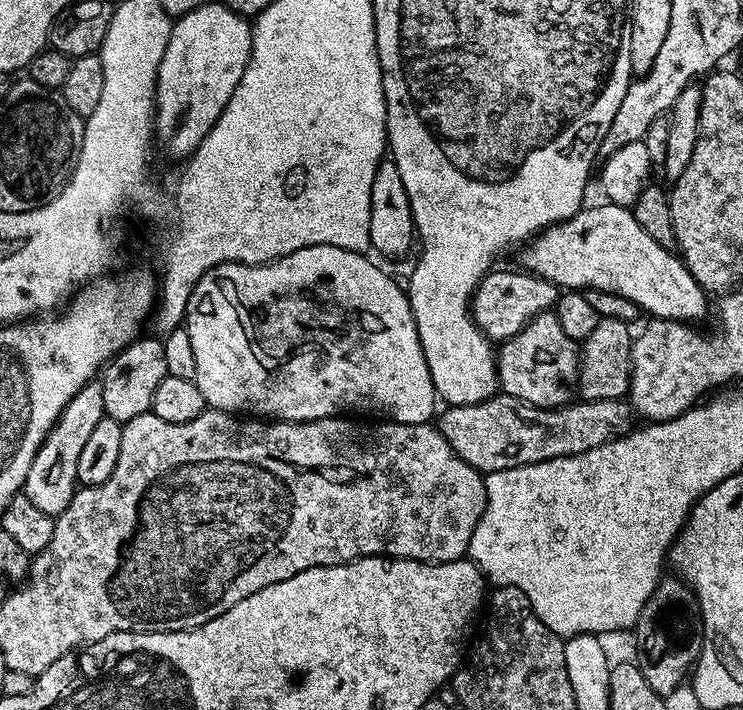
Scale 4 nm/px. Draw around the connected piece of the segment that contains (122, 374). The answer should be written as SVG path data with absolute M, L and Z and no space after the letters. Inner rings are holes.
M137 338L126 345L103 369L102 402L105 416L123 422L130 418L138 418L143 412L151 409L154 390L158 390L158 382L168 375L166 350L163 339L144 339Z

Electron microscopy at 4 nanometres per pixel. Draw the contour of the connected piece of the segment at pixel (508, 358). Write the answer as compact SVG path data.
M555 311L538 314L514 338L503 341L495 358L498 388L503 395L539 408L562 408L573 403L574 389L580 379L580 348L562 330Z

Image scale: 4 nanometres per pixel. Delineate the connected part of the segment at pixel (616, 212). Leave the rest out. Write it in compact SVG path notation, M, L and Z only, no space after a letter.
M600 202L597 208L588 207L581 207L579 212L575 212L561 224L551 224L543 232L537 232L533 239L519 249L519 267L523 271L546 278L560 290L595 290L630 298L630 302L639 306L641 313L649 312L649 317L658 320L700 322L696 320L703 318L709 297L679 255L650 238L650 234L646 234L646 230L638 226L638 218L634 218L631 208L607 202Z

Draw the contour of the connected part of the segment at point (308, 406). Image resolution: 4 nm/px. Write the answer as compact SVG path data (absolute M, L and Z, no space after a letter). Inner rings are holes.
M319 244L318 246L310 246L302 250L294 250L294 254L283 256L281 260L271 260L269 264L218 264L213 268L208 268L202 278L198 278L198 282L194 286L194 290L188 299L188 315L186 317L186 327L190 334L190 342L194 346L194 358L196 359L198 370L196 371L196 385L198 390L202 390L202 398L205 405L209 409L226 412L229 414L251 414L256 418L271 418L273 420L321 420L327 416L344 416L352 414L357 408L360 412L385 412L385 417L391 418L397 424L427 424L433 419L434 413L437 411L438 397L436 395L436 387L430 378L430 370L426 366L426 358L422 350L422 342L418 338L418 326L414 322L414 314L412 307L408 301L408 293L403 287L400 288L379 268L376 264L368 261L367 255L359 252L351 252L350 250L342 250L338 246L330 246L329 244Z

